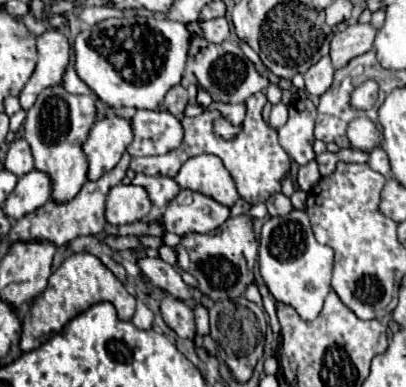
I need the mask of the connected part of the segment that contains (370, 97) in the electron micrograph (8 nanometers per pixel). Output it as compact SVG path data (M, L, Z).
M366 80L352 90L350 108L352 110L370 110L378 96L378 84L374 80Z

